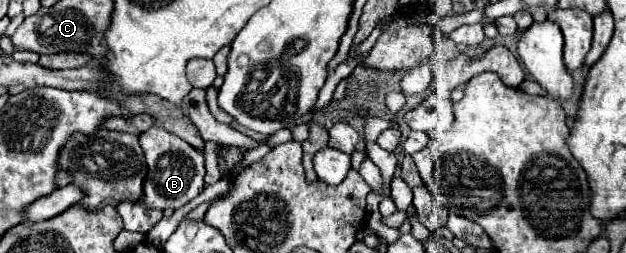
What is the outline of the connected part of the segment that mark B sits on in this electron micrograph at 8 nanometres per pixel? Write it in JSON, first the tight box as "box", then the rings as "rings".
{"box":[139,128,205,210],"rings":[[[149,128],[139,136],[141,148],[145,152],[147,160],[147,178],[145,178],[145,200],[143,204],[147,208],[159,208],[159,210],[177,210],[185,206],[189,200],[193,200],[201,190],[203,190],[203,176],[205,176],[205,166],[203,166],[203,154],[183,142],[181,138],[167,134],[161,128]]]}

